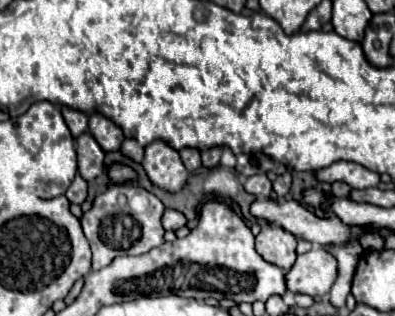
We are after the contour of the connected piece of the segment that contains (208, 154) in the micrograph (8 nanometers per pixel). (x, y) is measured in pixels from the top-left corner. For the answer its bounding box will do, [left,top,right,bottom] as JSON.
[201,147,221,167]

